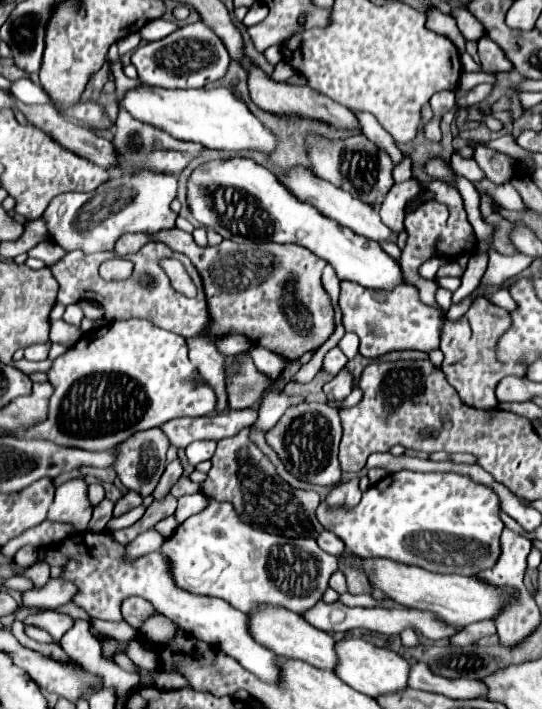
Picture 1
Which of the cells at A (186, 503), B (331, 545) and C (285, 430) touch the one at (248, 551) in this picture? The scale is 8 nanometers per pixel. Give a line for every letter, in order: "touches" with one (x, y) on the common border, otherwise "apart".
A: touches (197, 513)
B: touches (323, 549)
C: apart

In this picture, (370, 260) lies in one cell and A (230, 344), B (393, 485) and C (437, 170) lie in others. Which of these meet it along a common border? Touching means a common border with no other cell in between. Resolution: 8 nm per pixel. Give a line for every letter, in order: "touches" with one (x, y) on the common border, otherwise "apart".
A: apart
B: apart
C: apart

